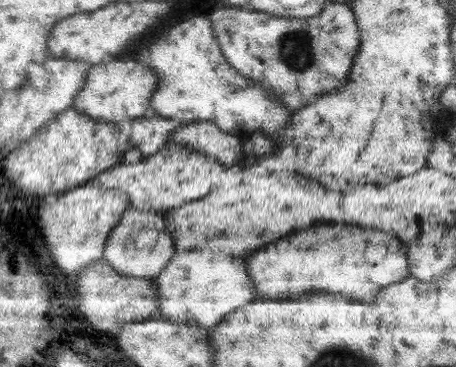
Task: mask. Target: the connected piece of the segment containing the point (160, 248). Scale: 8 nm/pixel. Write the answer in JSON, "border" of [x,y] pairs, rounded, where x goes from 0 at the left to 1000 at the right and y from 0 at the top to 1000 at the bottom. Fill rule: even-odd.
{"border":[[[281,561],[263,589],[259,608],[239,629],[232,662],[228,665],[224,706],[246,730],[265,744],[296,757],[336,760],[346,744],[362,730],[373,700],[379,700],[384,673],[379,670],[379,651],[373,638],[362,627],[362,586],[333,591],[336,572],[298,575],[296,564]],[[298,613],[316,613],[342,629],[342,651],[333,673],[303,673],[294,668],[298,646]]]}

